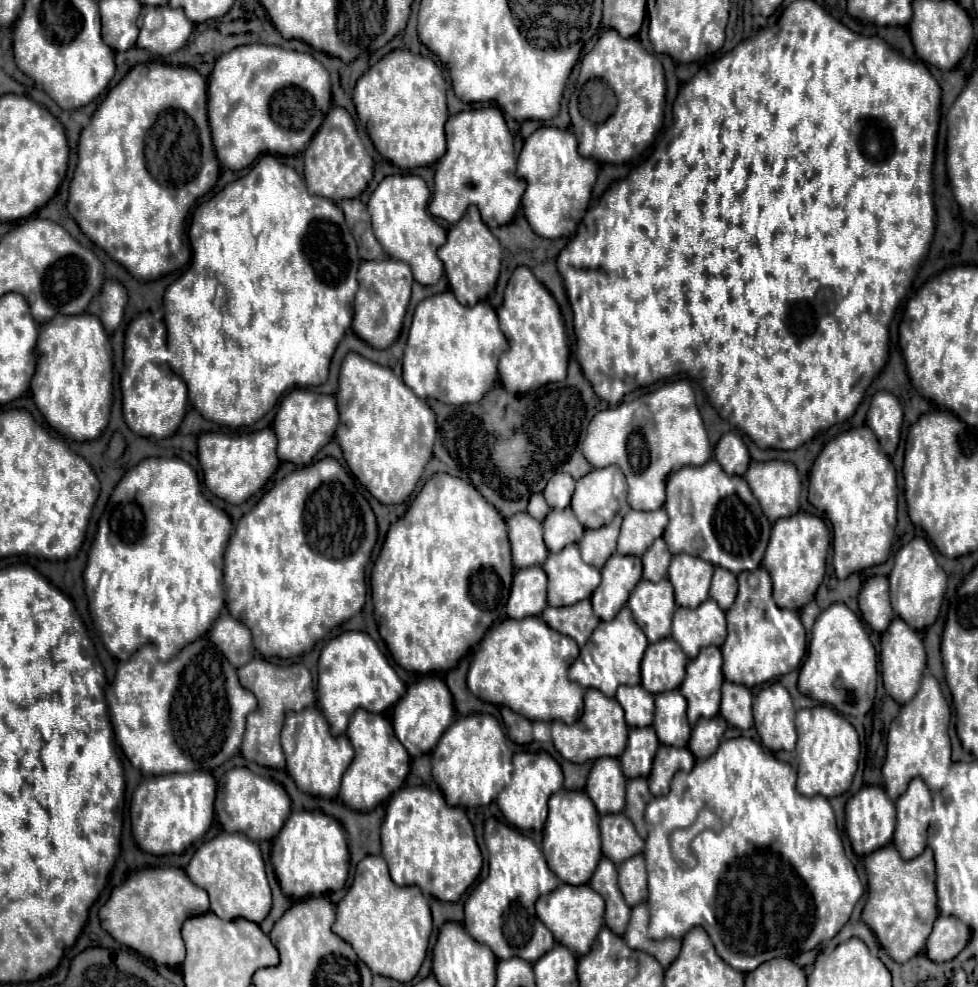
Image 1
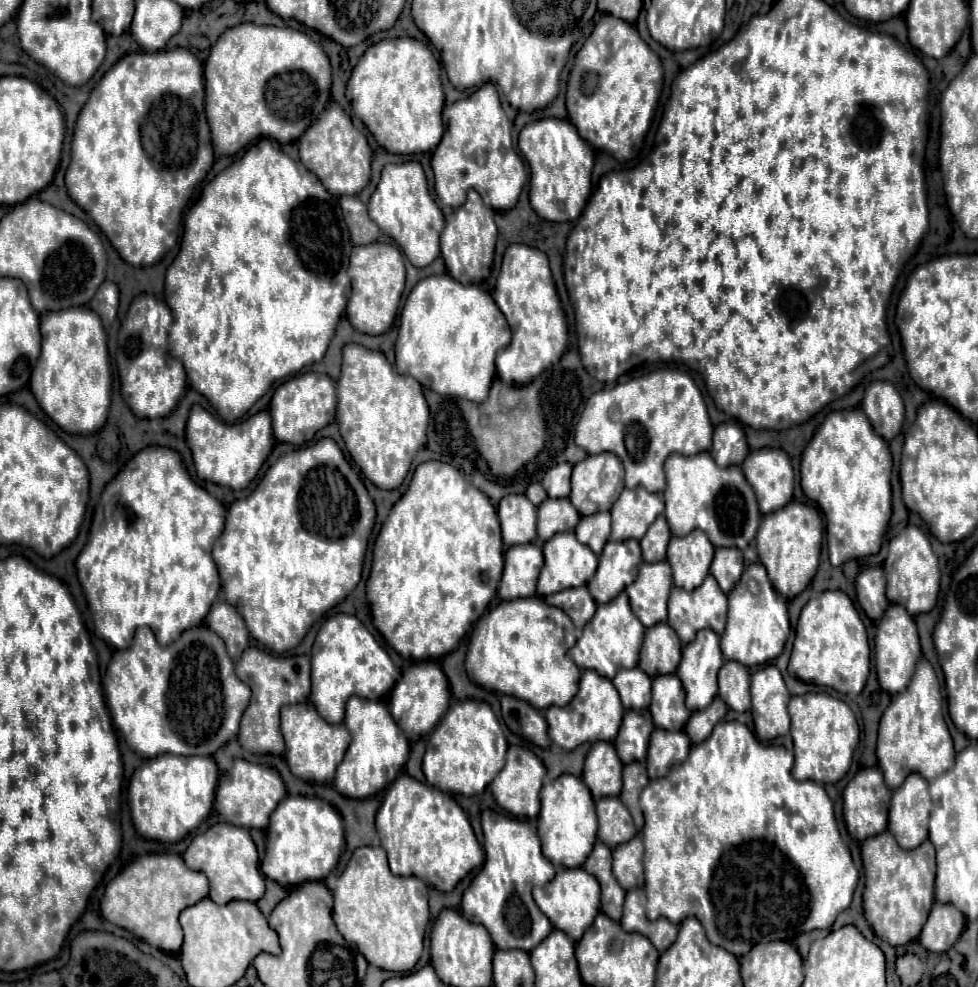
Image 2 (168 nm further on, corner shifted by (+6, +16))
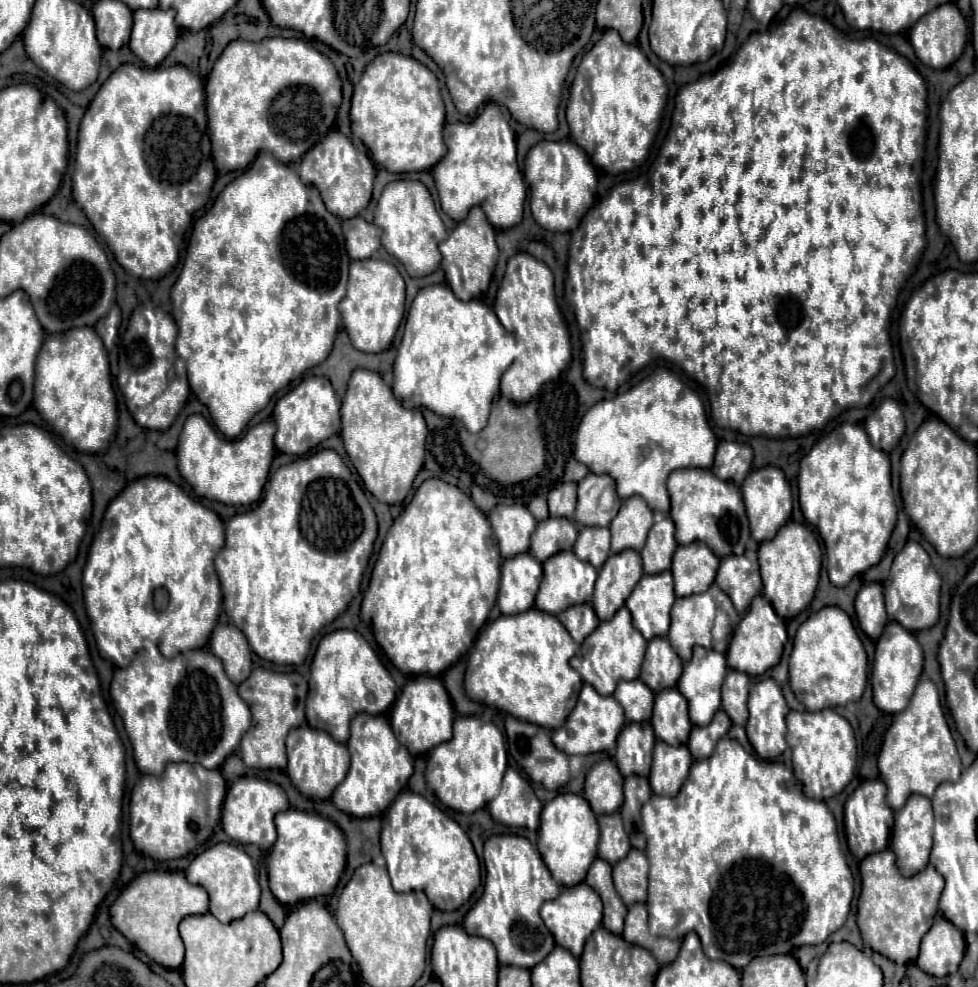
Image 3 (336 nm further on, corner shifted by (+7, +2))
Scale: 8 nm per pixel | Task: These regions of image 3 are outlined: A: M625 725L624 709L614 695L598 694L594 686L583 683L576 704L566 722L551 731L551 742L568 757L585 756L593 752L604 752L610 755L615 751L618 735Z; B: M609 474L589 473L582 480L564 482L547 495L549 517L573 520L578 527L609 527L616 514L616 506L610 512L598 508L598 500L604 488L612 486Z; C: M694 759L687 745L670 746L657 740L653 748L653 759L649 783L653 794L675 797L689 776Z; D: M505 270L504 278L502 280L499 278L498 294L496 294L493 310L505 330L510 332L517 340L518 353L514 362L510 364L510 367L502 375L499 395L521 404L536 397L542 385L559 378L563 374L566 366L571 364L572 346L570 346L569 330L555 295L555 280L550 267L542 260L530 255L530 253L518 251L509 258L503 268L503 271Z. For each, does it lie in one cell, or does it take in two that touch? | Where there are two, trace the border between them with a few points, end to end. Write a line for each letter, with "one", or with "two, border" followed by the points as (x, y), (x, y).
A: one
B: two, border (577, 483), (576, 501), (573, 519)
C: one
D: one

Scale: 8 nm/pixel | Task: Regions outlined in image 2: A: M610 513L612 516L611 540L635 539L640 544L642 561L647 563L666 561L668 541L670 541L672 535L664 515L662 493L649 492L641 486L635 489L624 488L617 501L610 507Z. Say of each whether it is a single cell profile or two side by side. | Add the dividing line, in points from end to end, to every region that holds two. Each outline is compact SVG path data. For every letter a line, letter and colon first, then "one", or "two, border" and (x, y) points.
A: two, border (663, 515), (660, 514), (637, 540)

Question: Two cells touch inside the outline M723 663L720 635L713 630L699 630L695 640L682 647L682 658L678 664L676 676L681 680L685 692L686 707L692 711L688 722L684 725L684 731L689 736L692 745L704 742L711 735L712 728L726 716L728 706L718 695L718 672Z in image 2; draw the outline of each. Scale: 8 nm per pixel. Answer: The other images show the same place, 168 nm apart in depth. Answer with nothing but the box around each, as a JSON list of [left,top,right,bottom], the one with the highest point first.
[[676,629,724,711],[684,695,727,745]]

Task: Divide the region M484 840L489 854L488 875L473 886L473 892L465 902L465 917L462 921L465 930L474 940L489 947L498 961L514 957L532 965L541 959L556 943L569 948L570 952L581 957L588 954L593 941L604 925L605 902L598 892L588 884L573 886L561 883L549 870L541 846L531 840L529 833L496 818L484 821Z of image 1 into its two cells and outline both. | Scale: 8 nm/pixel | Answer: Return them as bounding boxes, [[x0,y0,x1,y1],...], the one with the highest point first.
[[462,818,561,965],[536,883,605,957]]

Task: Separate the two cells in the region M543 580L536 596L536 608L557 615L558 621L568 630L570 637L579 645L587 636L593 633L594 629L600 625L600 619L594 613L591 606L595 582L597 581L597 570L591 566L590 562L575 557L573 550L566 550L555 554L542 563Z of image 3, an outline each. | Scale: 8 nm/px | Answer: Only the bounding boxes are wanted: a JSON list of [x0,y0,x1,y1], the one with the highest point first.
[[536,550,597,615],[557,603,600,645]]

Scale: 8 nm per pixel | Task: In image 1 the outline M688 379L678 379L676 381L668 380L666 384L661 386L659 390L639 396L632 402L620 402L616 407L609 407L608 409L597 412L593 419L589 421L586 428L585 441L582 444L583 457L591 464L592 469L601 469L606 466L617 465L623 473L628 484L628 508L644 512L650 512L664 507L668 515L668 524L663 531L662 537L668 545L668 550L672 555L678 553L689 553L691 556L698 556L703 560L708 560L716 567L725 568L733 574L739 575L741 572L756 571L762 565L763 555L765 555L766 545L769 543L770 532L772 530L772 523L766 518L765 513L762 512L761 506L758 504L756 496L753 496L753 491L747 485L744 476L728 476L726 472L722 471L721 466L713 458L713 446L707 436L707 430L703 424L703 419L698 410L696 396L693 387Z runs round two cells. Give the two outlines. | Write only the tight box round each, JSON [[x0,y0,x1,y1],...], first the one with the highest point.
[[582,379,713,512],[662,458,772,575]]

